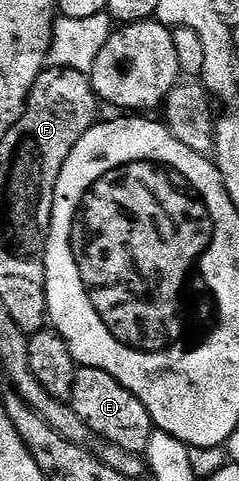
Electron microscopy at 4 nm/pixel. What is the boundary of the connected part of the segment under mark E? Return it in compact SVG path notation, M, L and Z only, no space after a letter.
M90 365L78 368L71 394L71 404L80 415L86 426L93 428L106 440L120 445L123 449L132 450L133 444L144 443L155 431L153 417L143 402L130 389L123 387L119 379L115 379L107 371L96 369Z

